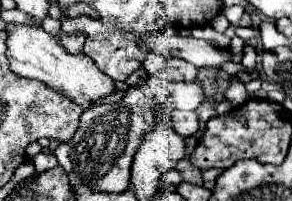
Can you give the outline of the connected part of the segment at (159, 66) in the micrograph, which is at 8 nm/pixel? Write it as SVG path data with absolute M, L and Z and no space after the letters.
M148 53L142 66L146 68L147 74L156 74L156 72L162 72L166 70L166 56L155 55L153 53Z

